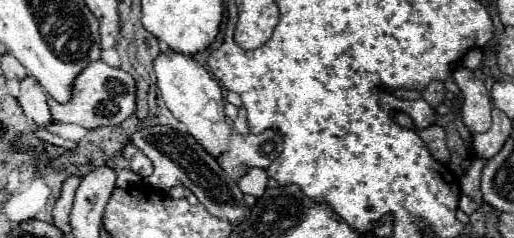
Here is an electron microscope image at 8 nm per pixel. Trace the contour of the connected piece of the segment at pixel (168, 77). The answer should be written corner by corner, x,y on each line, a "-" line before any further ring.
169,50
169,54
161,54
155,60
155,74
157,74
157,86
171,114
187,126
189,134
213,158
219,158
221,152
225,152
225,148
229,146
229,134
231,134
231,124
223,112
225,100
219,82
211,78
211,74
191,56
177,54
173,50

